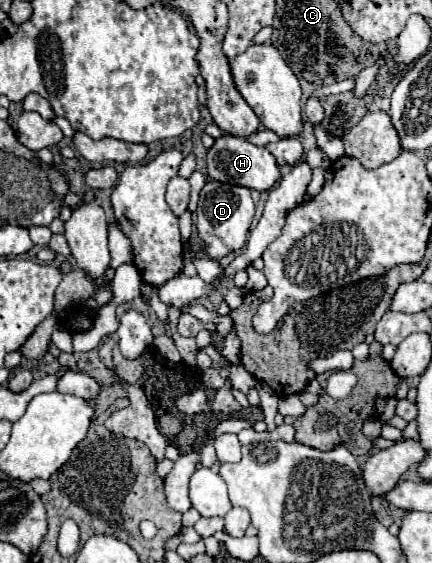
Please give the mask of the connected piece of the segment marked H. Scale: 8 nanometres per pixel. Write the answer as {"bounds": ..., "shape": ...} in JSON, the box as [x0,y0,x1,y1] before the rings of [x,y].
{"bounds":[208,135,280,191],"shape":[[[222,135],[208,151],[208,175],[210,179],[220,183],[240,185],[256,191],[270,191],[280,181],[280,169],[276,165],[276,159],[272,159],[266,147],[258,147],[246,139],[232,135]]]}

